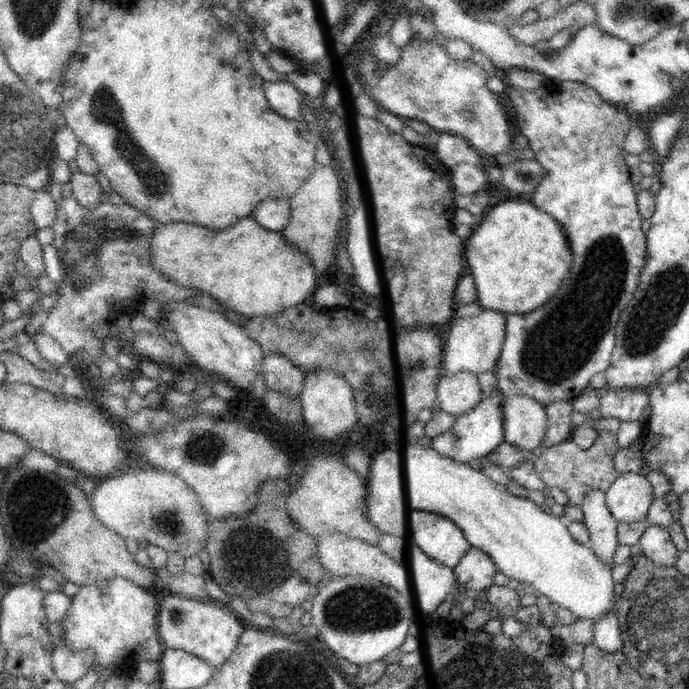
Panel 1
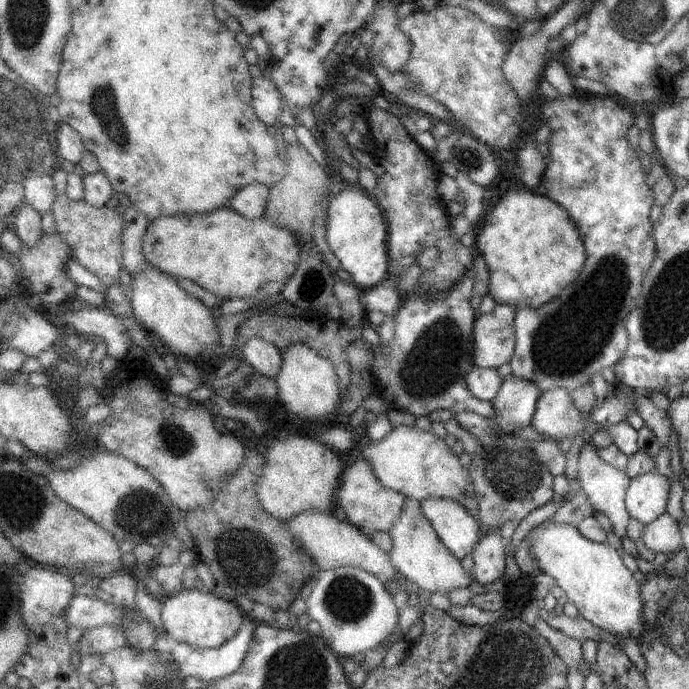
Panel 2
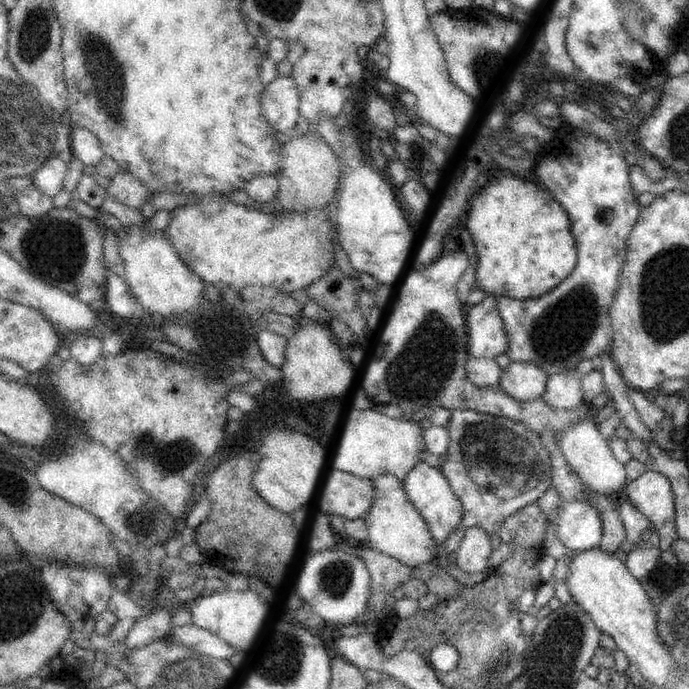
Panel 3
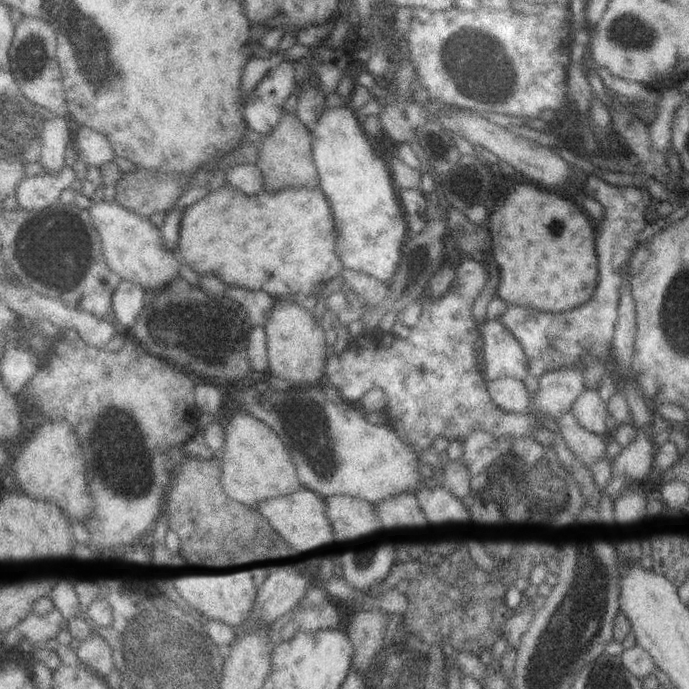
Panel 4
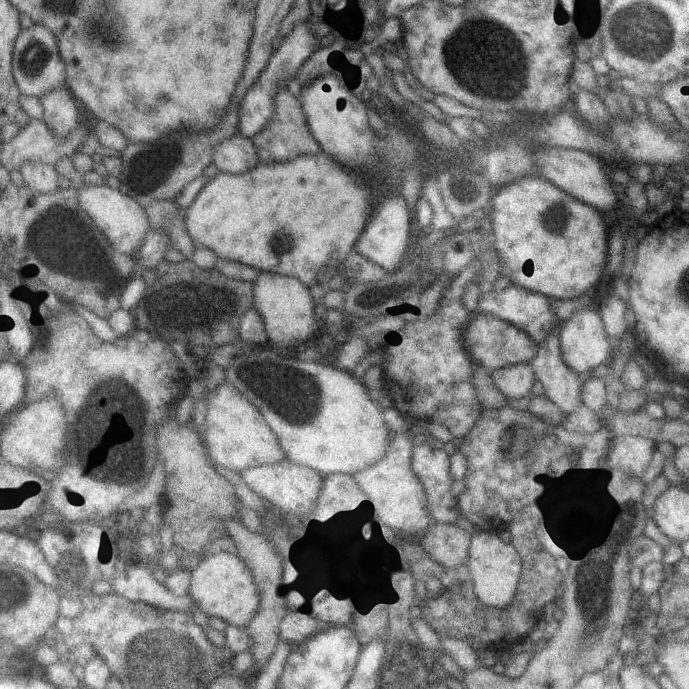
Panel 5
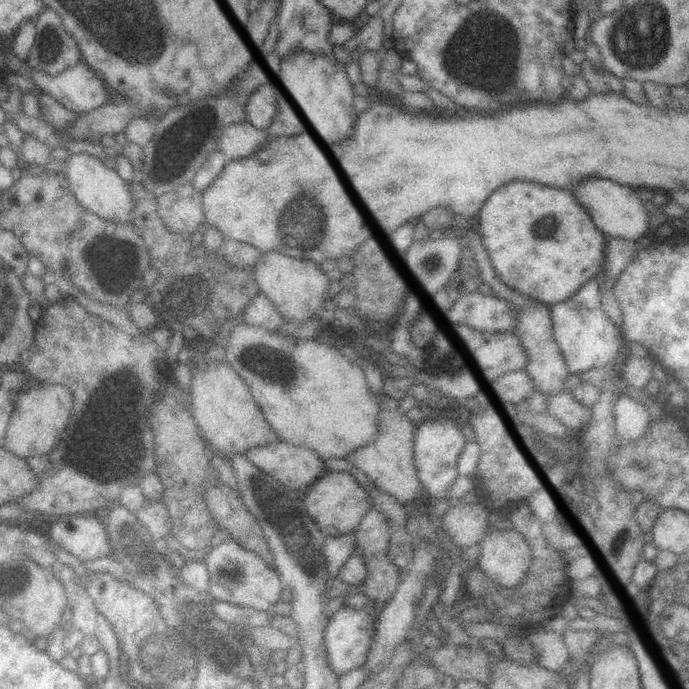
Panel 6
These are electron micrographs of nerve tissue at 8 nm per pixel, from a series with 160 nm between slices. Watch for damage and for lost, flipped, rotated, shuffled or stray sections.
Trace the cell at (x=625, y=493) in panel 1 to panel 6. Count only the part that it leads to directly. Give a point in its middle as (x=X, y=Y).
(x=676, y=531)

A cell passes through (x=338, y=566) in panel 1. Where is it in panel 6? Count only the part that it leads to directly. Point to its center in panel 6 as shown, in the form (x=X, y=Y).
(x=294, y=467)

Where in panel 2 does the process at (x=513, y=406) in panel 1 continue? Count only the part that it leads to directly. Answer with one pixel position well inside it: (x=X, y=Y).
(x=557, y=417)

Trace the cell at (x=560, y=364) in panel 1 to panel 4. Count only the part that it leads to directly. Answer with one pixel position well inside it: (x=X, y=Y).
(x=549, y=341)

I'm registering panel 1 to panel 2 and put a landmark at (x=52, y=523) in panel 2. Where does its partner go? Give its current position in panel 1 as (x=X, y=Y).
(x=58, y=522)

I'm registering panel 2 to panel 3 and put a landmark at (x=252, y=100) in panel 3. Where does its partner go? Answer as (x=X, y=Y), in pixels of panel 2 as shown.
(x=240, y=95)

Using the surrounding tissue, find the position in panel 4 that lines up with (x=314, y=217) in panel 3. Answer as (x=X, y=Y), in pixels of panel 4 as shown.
(x=300, y=219)

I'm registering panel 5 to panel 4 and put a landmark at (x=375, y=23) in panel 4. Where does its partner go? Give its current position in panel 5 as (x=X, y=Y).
(x=375, y=19)

